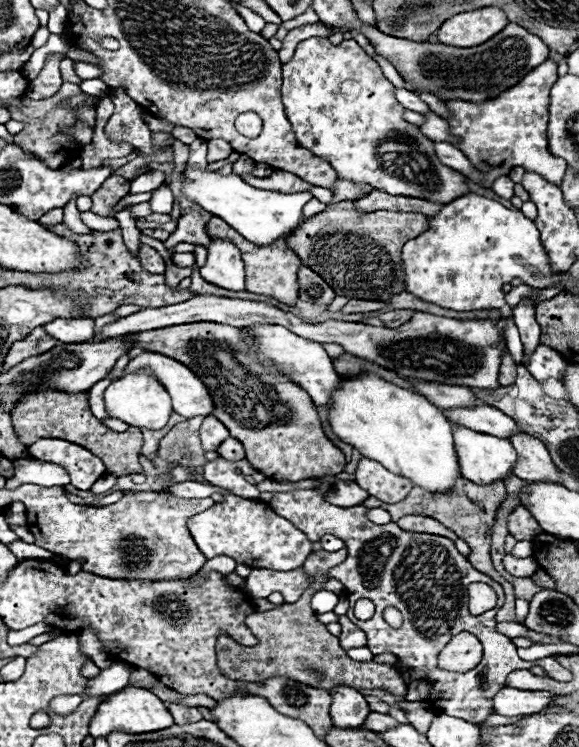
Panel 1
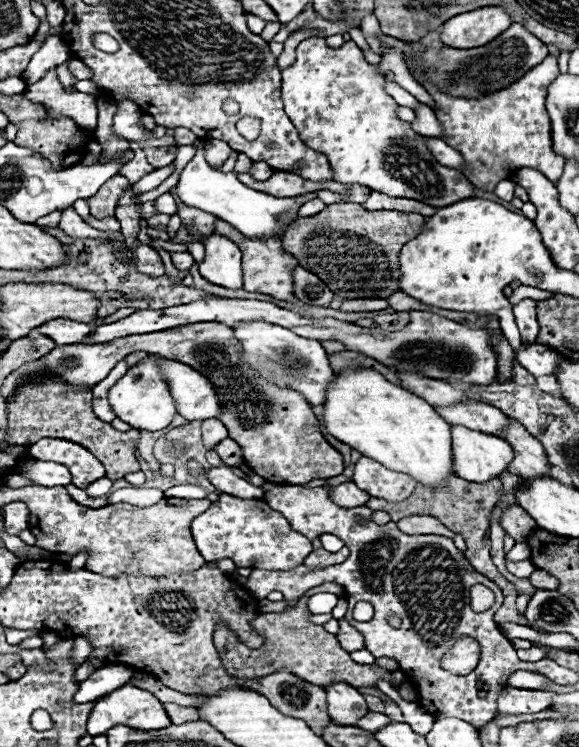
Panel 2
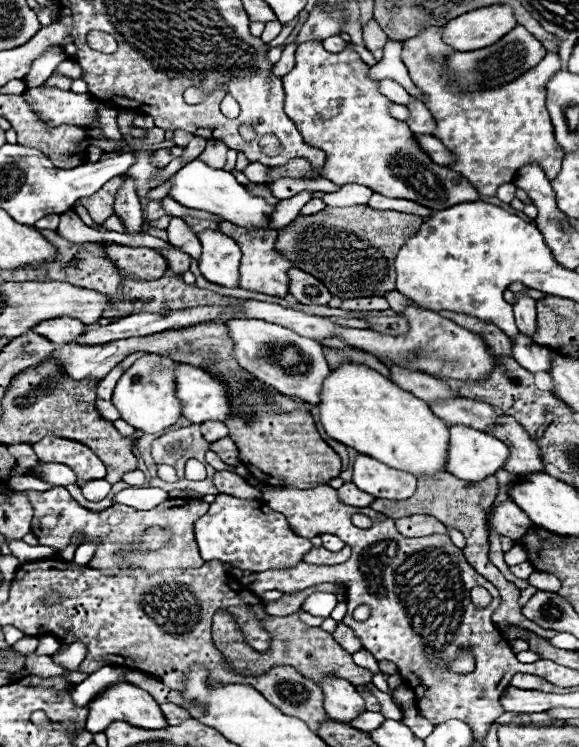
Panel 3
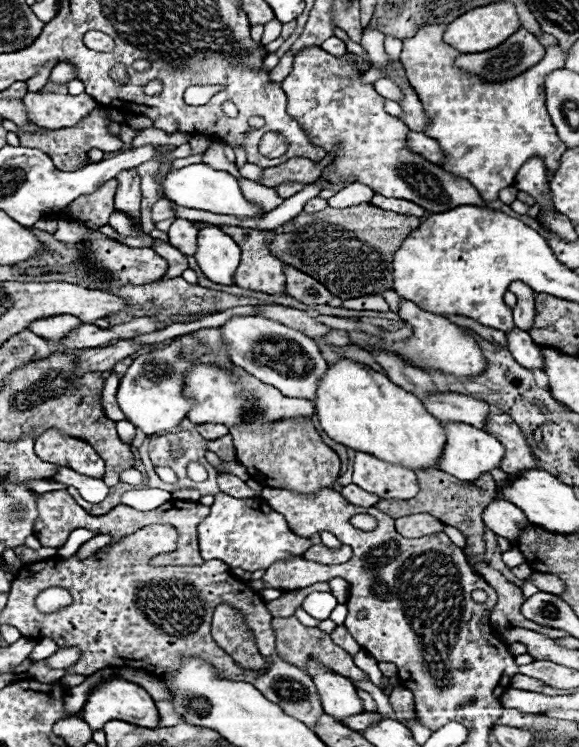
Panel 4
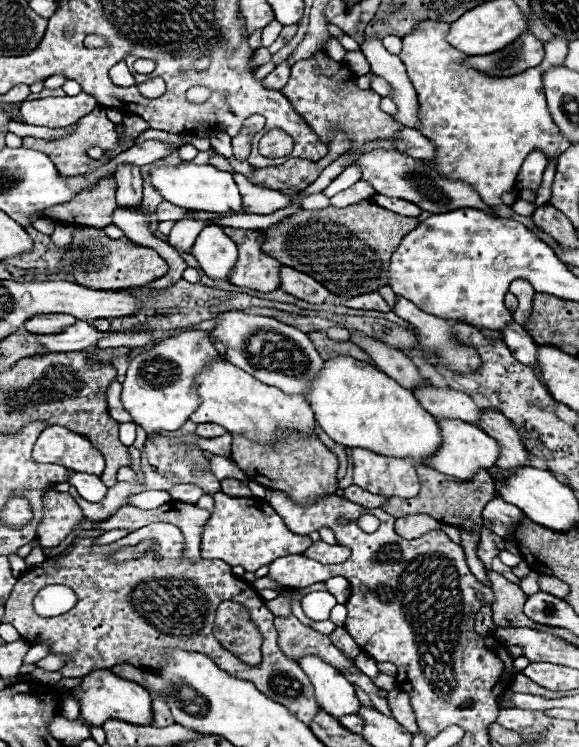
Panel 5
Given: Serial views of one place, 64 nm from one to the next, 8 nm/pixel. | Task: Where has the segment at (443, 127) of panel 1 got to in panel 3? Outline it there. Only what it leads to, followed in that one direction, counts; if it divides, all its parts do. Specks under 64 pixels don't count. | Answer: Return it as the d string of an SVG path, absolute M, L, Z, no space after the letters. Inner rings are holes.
M412 96L412 100L406 104L406 108L410 110L410 118L406 122L408 122L408 126L412 128L414 134L420 134L420 132L430 132L432 134L434 132L436 122L434 122L432 114L428 112L428 108L424 106L424 102L420 102Z

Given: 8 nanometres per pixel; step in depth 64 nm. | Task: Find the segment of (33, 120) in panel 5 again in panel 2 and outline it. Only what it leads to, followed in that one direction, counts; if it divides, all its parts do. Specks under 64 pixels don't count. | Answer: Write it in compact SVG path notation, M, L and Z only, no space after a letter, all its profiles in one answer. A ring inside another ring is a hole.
M50 70L40 82L28 86L24 96L34 104L44 104L50 116L68 116L80 128L96 128L96 96L82 92L66 92L56 80L56 70Z

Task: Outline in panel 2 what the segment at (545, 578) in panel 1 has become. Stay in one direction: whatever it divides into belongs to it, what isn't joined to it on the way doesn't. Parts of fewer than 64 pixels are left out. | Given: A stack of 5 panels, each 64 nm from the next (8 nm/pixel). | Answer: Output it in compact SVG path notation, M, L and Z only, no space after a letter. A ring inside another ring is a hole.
M536 570L530 576L530 582L532 582L532 586L536 586L540 590L556 590L558 588L558 580L554 576L550 576L548 572L544 572L544 570Z

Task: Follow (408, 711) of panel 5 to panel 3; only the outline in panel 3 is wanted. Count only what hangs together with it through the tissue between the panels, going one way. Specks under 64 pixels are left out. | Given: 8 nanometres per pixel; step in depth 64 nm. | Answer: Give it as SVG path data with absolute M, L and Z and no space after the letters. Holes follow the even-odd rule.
M400 684L400 686L392 692L392 698L394 698L394 702L396 702L402 710L414 708L414 690L408 688L406 684Z

